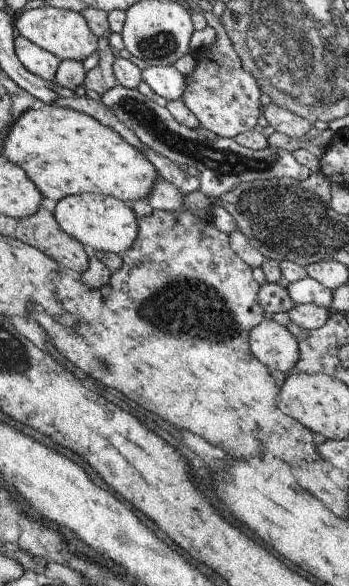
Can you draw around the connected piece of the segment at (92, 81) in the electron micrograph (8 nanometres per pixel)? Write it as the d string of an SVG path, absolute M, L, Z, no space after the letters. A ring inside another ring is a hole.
M106 36L97 39L97 48L99 62L93 69L86 72L83 85L102 95L118 84L112 67L117 54L112 50L109 38Z

